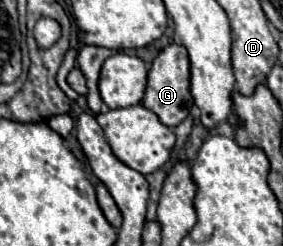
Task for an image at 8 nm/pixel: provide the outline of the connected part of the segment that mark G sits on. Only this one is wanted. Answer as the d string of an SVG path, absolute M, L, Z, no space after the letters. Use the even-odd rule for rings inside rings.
M169 45L165 47L149 69L149 81L143 97L143 105L153 111L167 127L179 125L193 107L193 97L189 93L189 57L185 47Z

